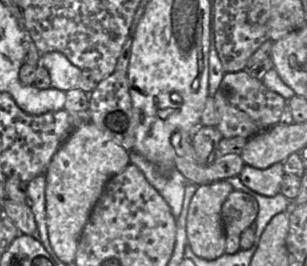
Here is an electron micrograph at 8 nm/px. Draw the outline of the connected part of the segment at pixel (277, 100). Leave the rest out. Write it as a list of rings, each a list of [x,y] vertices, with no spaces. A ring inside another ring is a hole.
[[[248,70],[225,73],[213,96],[220,120],[216,126],[223,138],[246,139],[278,124],[288,103],[281,95],[269,90],[261,81],[252,78]]]

